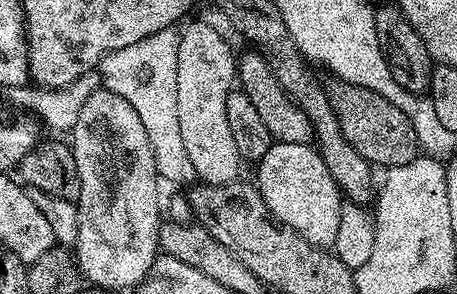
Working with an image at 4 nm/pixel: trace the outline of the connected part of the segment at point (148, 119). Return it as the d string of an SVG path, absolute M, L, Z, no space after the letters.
M175 27L163 28L130 46L109 52L98 65L99 71L104 71L112 79L107 81L106 87L130 102L134 114L138 114L142 127L146 129L146 138L150 138L150 146L154 150L156 171L168 180L178 179L190 168L178 122L179 38L180 33Z

